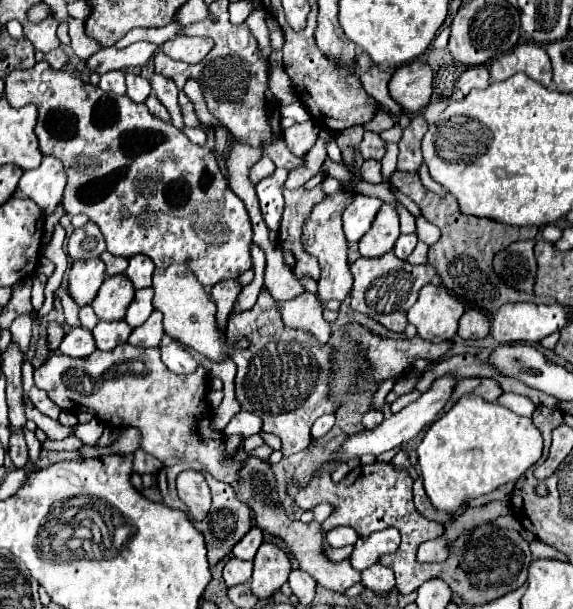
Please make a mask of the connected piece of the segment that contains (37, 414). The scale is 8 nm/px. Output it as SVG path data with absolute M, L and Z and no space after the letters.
M24 396L22 400L24 400L26 418L32 420L32 422L34 422L34 424L36 424L36 426L38 426L50 440L62 440L62 438L66 438L66 436L72 436L72 428L62 426L60 422L56 422L56 420L44 416L40 410L36 410L36 408L32 406L32 402L30 402L28 396Z

